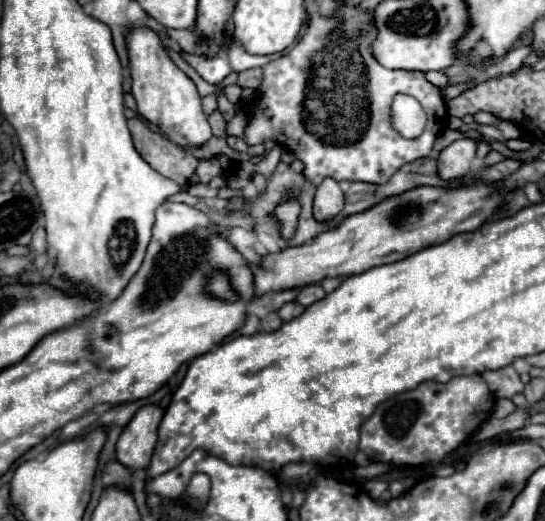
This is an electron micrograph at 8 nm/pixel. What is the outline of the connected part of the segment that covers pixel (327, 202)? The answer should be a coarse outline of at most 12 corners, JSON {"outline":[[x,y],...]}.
{"outline":[[324,178],[314,194],[314,218],[324,222],[344,208],[336,180]]}

